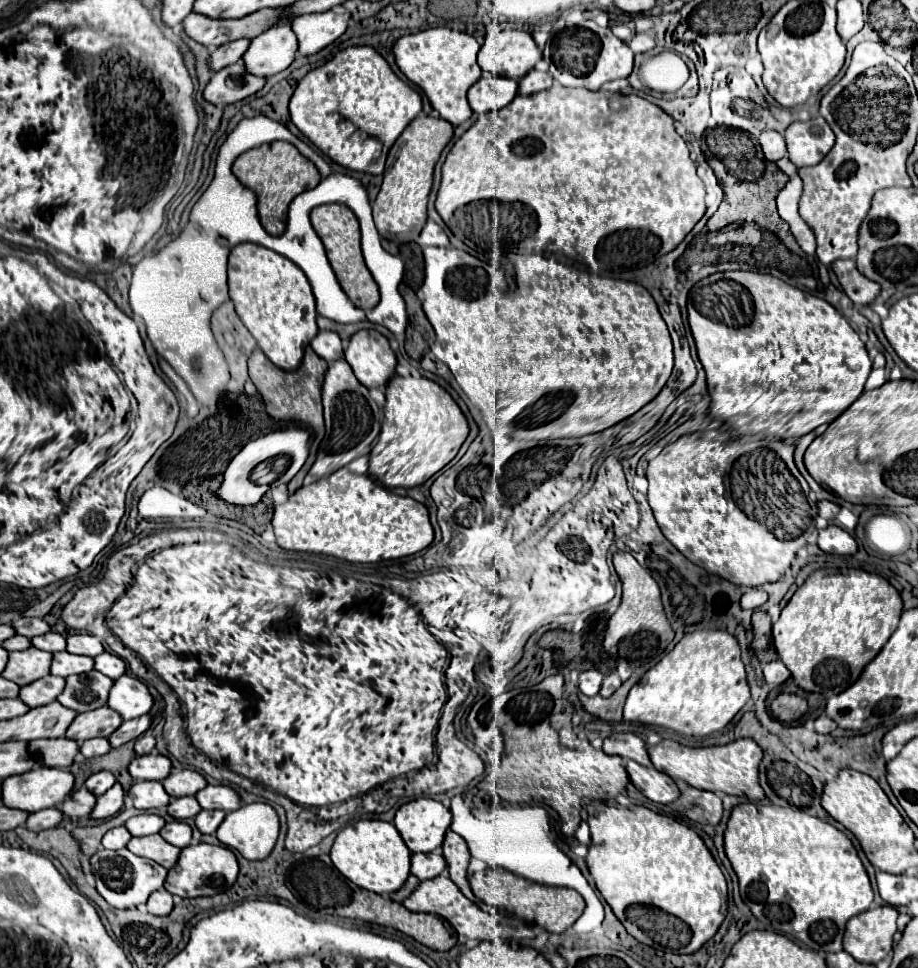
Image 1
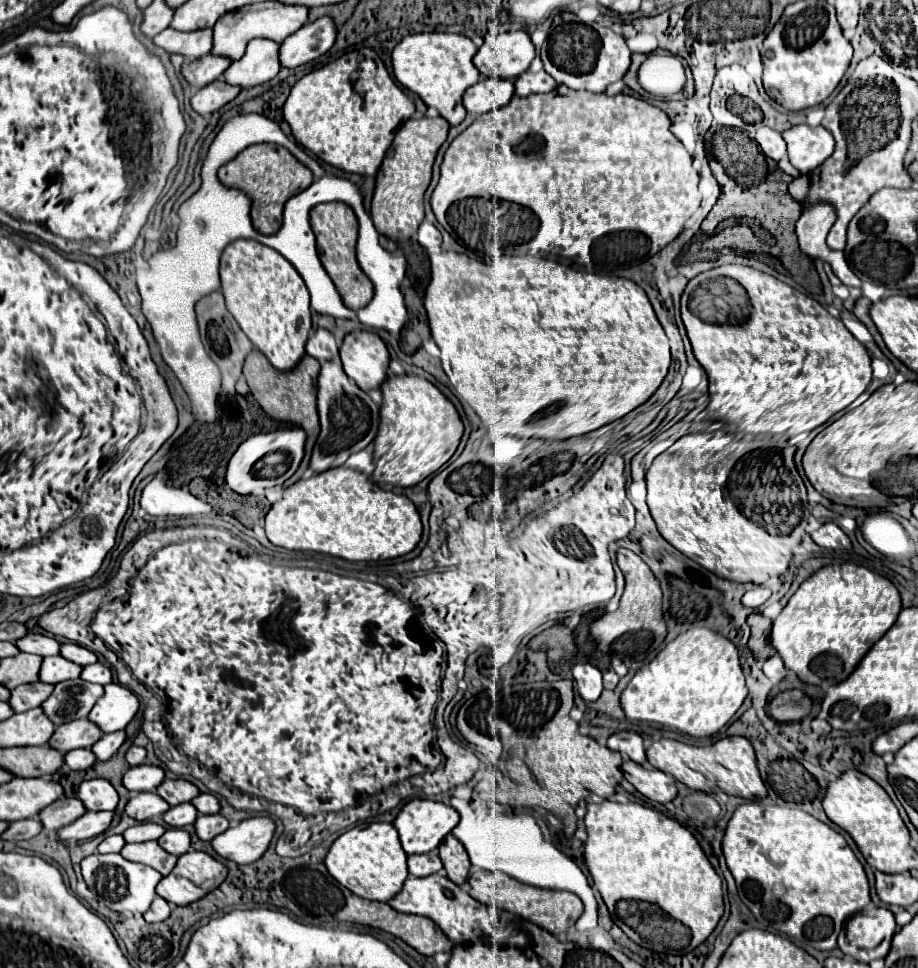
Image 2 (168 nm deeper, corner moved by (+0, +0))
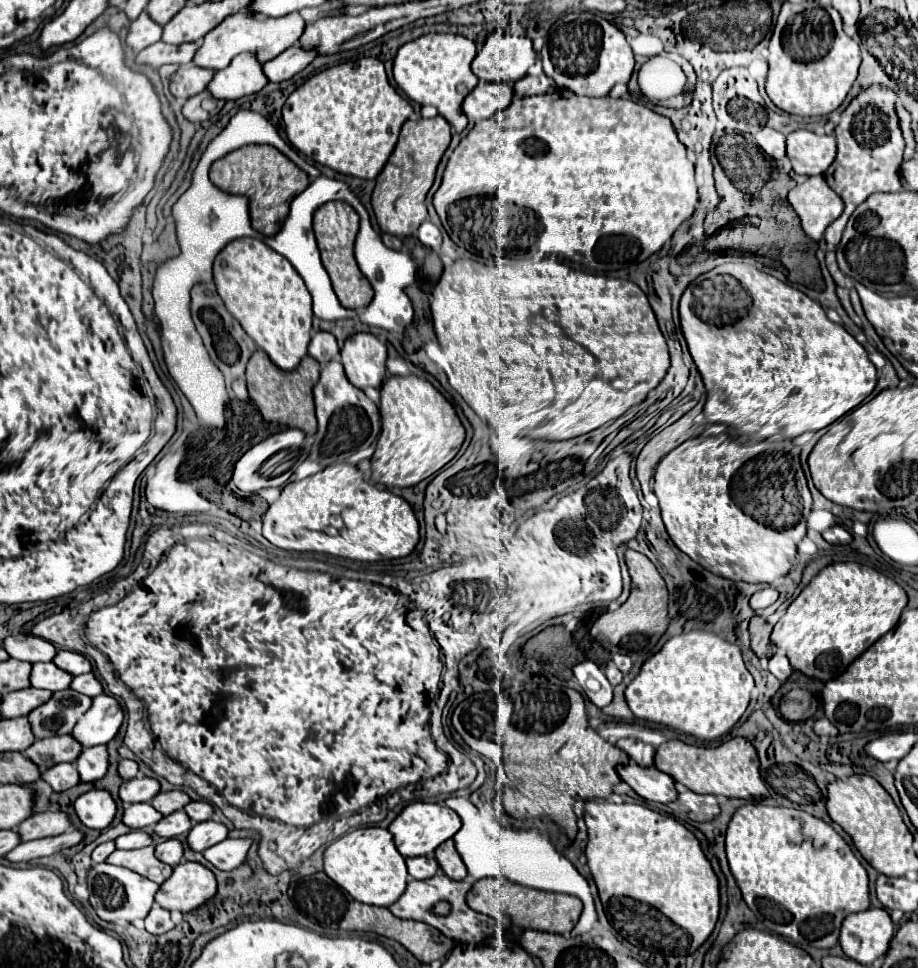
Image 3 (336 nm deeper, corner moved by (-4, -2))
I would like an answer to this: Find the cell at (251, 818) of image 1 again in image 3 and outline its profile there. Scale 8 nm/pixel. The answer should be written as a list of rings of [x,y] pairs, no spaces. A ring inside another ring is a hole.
[[[243,837],[243,839],[225,839],[225,841],[209,847],[207,851],[203,851],[203,855],[217,869],[221,869],[221,871],[233,871],[235,867],[239,867],[247,859],[251,843],[253,843],[253,839],[249,839],[249,837]]]

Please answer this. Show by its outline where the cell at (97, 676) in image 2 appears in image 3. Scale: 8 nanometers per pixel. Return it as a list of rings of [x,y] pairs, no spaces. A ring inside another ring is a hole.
[[[91,671],[91,673],[85,673],[85,675],[75,677],[75,679],[73,679],[73,683],[71,683],[71,687],[73,687],[75,691],[79,691],[79,693],[89,695],[89,697],[97,697],[97,695],[101,695],[101,693],[103,693],[103,683],[95,677],[95,673],[93,673],[93,671]]]

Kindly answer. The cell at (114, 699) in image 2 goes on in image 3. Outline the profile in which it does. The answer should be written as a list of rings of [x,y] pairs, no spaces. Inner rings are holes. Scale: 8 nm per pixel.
[[[103,693],[93,699],[91,709],[77,721],[71,735],[79,739],[83,747],[105,745],[117,735],[123,721],[125,721],[125,711],[121,703],[115,697]]]

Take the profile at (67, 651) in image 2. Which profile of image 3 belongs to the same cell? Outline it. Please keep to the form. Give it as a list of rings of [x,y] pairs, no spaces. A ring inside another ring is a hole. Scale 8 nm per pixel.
[[[63,649],[55,655],[53,663],[55,663],[59,669],[63,669],[63,671],[67,671],[67,673],[71,673],[71,675],[83,675],[83,673],[89,673],[89,671],[91,671],[91,663],[87,661],[87,657],[79,655],[79,653],[63,651]]]

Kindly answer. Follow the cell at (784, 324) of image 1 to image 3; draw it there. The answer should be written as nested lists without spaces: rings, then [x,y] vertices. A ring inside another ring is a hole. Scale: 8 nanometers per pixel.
[[[725,263],[725,265],[719,265],[719,267],[715,267],[715,269],[707,271],[707,273],[699,275],[697,279],[693,279],[693,281],[689,283],[689,287],[685,289],[683,297],[681,297],[681,303],[679,303],[679,319],[681,319],[683,337],[685,337],[687,345],[689,345],[689,353],[691,353],[691,357],[693,357],[693,361],[695,361],[695,365],[697,365],[701,377],[703,377],[705,389],[707,389],[707,403],[705,403],[705,409],[703,409],[705,421],[707,421],[707,423],[733,425],[739,433],[749,435],[749,437],[755,439],[755,441],[763,441],[763,439],[767,439],[767,437],[771,437],[771,435],[777,435],[777,433],[781,433],[781,435],[785,435],[785,437],[797,437],[797,435],[801,435],[803,431],[819,431],[819,429],[831,425],[833,421],[841,419],[841,417],[843,417],[845,413],[849,413],[851,409],[859,407],[859,405],[871,395],[871,391],[875,389],[877,369],[875,369],[875,365],[871,363],[871,359],[869,359],[867,351],[863,349],[863,345],[859,345],[856,339],[847,333],[847,329],[845,329],[841,323],[833,323],[833,321],[827,317],[825,309],[823,309],[817,301],[809,299],[805,293],[793,289],[791,285],[785,285],[785,283],[781,283],[779,279],[775,279],[775,277],[767,275],[767,273],[759,271],[759,269],[755,269],[753,265],[745,265],[745,263]],[[735,279],[743,285],[743,289],[745,289],[745,291],[749,293],[749,297],[751,297],[749,309],[747,309],[747,293],[743,293],[743,291],[739,289],[739,283],[737,283]],[[743,309],[747,309],[747,313],[735,321],[735,311],[743,311]]]

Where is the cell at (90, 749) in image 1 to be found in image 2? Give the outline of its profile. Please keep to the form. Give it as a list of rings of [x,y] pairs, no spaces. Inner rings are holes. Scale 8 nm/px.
[[[77,749],[77,751],[69,751],[63,757],[63,763],[71,771],[83,771],[83,769],[89,769],[95,763],[95,757],[91,755],[91,749]]]

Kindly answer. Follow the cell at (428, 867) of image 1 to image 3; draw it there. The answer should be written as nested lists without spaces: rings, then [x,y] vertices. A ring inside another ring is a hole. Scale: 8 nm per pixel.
[[[423,855],[423,857],[409,857],[407,859],[407,871],[413,879],[429,879],[437,875],[439,863],[433,855]]]

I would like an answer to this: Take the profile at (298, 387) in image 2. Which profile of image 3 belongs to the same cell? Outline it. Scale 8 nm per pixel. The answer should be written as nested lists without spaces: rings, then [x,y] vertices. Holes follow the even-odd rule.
[[[257,349],[247,363],[247,389],[249,397],[257,403],[261,415],[269,423],[287,425],[293,429],[301,429],[305,435],[313,435],[317,431],[315,405],[313,405],[313,385],[319,381],[319,363],[313,357],[305,357],[297,369],[283,371],[271,363],[265,351]]]

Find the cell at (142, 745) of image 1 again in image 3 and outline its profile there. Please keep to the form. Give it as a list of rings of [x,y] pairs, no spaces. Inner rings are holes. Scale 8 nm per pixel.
[[[121,759],[119,761],[119,775],[123,779],[133,779],[139,775],[139,765],[137,761],[131,761],[131,759]]]

